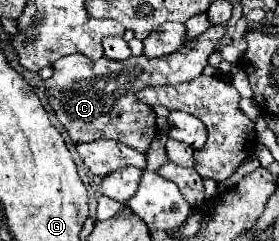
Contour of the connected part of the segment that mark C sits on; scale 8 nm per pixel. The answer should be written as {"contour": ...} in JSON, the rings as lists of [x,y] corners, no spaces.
{"contour":[[[212,25],[206,33],[192,39],[180,51],[158,59],[130,57],[118,63],[106,57],[94,61],[80,53],[62,57],[52,65],[54,75],[44,83],[50,105],[74,143],[114,139],[132,149],[148,149],[156,137],[156,115],[150,105],[136,101],[136,92],[150,85],[176,85],[198,77],[208,65],[210,53],[214,53],[226,31],[228,25]]]}

